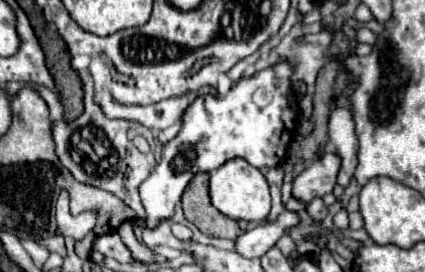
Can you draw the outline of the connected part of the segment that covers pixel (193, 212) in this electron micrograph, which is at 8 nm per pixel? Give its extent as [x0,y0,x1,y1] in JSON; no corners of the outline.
[183,172,243,238]

